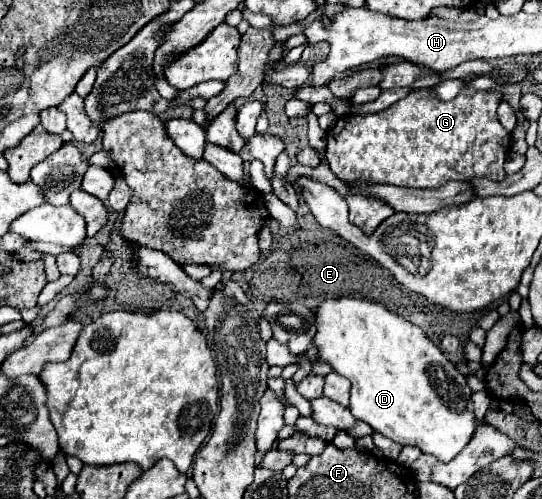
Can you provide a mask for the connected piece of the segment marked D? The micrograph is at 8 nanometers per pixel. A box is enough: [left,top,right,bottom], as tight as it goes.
[312,297,478,463]

